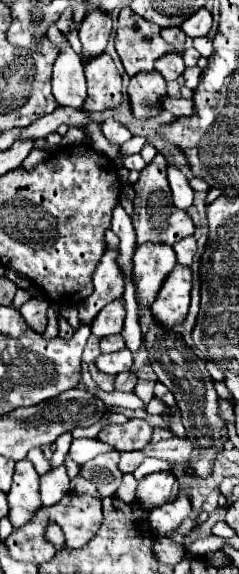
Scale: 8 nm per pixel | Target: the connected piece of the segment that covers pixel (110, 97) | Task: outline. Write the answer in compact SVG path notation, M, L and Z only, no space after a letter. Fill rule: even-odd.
M102 54L86 62L86 82L88 98L84 102L86 110L106 110L116 108L122 102L122 78L108 54Z

